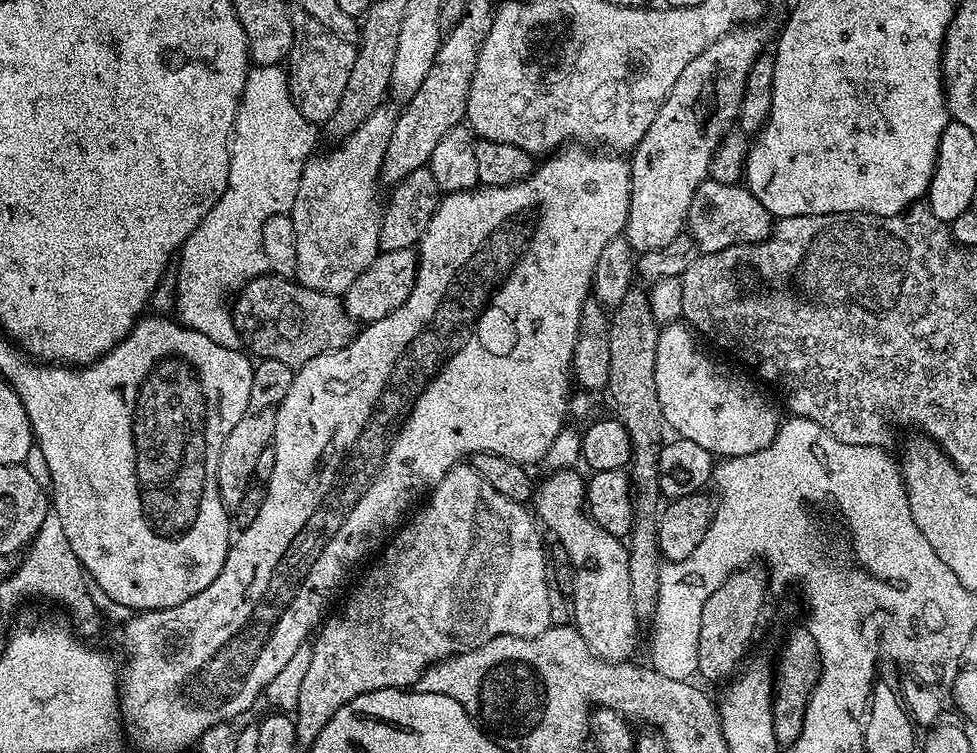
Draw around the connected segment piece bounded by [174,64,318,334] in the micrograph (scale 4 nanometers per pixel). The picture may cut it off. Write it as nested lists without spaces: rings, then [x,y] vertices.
[[[258,64],[249,67],[246,86],[242,90],[230,137],[228,185],[222,198],[218,198],[218,202],[210,210],[210,214],[206,214],[206,218],[202,218],[198,227],[188,235],[174,264],[177,312],[175,315],[185,328],[198,330],[198,334],[211,333],[212,304],[220,304],[224,299],[227,301],[253,278],[263,276],[269,271],[266,250],[262,250],[262,226],[266,218],[291,213],[294,198],[298,198],[298,182],[302,178],[304,163],[311,160],[317,151],[316,132],[317,125],[308,121],[300,113],[298,106],[294,106],[294,98],[288,89],[288,73],[281,65]]]

